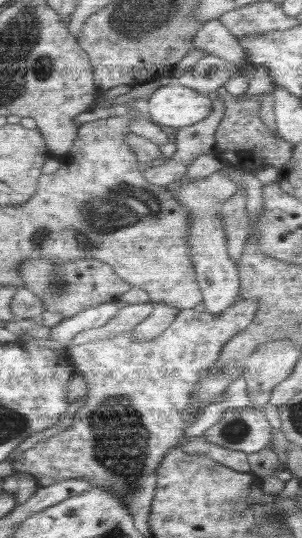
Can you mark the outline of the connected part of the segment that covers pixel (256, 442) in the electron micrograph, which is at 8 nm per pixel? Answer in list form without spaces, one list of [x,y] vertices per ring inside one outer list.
[[[247,406],[226,411],[204,435],[207,442],[247,454],[264,449],[270,443],[272,432],[273,428],[262,409]]]

